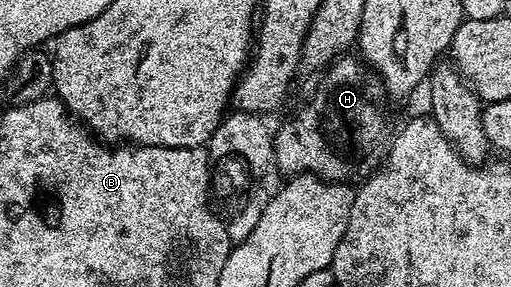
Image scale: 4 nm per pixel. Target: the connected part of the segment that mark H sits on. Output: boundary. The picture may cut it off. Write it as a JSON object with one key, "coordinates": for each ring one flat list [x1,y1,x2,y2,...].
{"coordinates":[[341,56,332,63,331,66,327,67,323,71,320,83,316,86,316,91,308,98,308,103,293,116,289,122,284,122,280,126,280,131,277,129,275,131,275,165,281,166,284,170,292,170,288,172,308,172,315,174,318,178,324,178,327,182,342,182,345,184,355,183,357,180,363,180,373,173,384,162,386,158,386,147,390,142,390,132,388,136,388,102,389,99,386,97,386,91,384,88,384,83,376,77,375,73,371,69,366,68,365,63,361,61,359,57,353,56,353,58,348,58,349,56]]}

